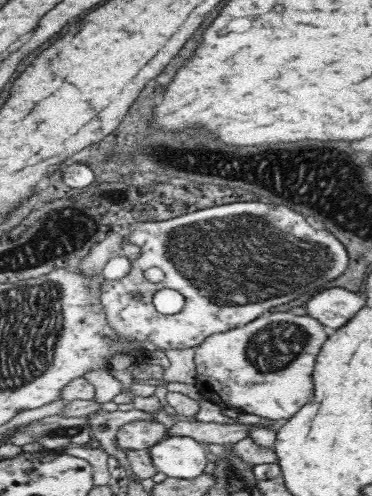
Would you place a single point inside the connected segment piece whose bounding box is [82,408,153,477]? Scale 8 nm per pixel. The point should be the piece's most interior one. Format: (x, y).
(105, 425)

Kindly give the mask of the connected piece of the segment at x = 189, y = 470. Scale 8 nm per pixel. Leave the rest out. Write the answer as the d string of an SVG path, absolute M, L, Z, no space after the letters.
M169 436L148 449L156 470L172 478L196 478L211 459L206 445L190 436Z

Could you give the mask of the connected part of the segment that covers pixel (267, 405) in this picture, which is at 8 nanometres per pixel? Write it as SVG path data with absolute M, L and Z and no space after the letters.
M267 311L242 328L209 336L195 349L196 383L201 395L221 407L236 408L268 420L288 420L300 408L313 402L314 368L329 334L323 324L308 315L300 316L291 311Z

